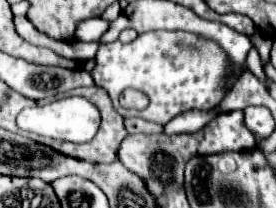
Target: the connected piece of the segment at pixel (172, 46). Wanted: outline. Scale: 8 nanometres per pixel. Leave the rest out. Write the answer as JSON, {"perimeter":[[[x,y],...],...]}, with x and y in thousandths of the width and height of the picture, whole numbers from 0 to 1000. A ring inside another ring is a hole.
{"perimeter":[[[540,149],[475,207],[380,207],[359,226],[351,313],[330,341],[344,409],[373,418],[446,563],[518,563],[598,601],[634,553],[692,524],[779,524],[837,438],[844,399],[895,341],[895,303],[851,313],[830,264],[764,188],[678,149]],[[453,428],[511,428],[540,466],[525,534],[438,524],[431,457]]]}

